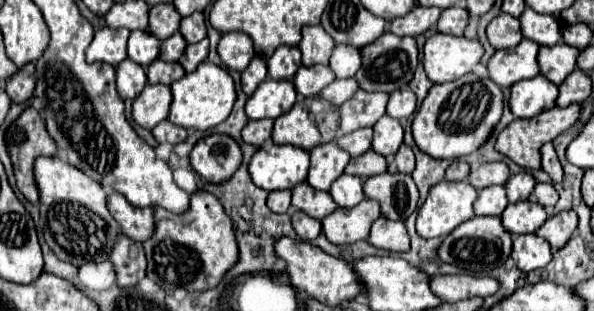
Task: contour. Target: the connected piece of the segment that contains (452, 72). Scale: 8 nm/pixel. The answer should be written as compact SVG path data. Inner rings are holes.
M434 33L424 43L422 61L432 83L448 83L470 73L482 55L484 49L476 39Z

